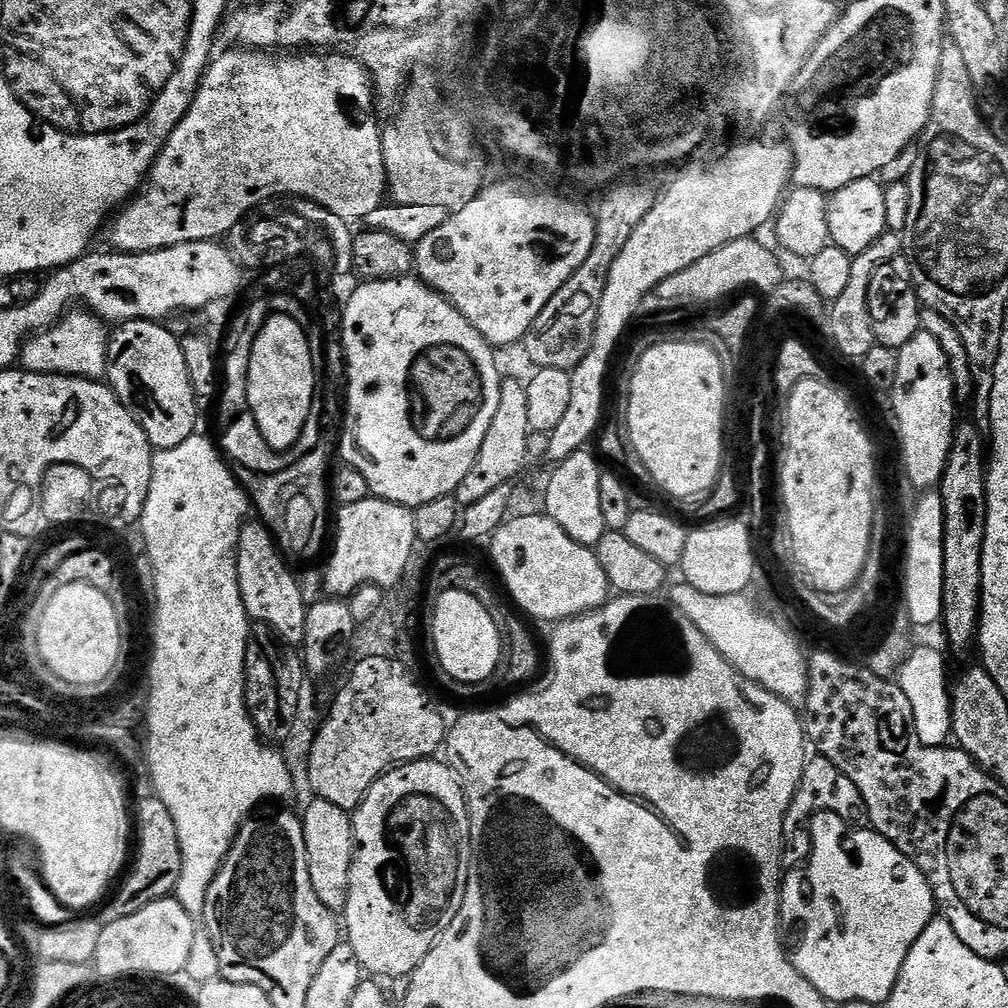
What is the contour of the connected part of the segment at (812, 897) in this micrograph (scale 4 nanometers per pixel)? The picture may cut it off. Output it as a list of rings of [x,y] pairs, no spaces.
[[[818,813],[812,820],[807,864],[803,865],[802,870],[789,871],[780,885],[780,934],[788,953],[788,960],[797,974],[806,978],[806,982],[810,982],[810,986],[814,986],[814,990],[818,990],[824,995],[825,1000],[833,1005],[847,1006],[850,1002],[870,1002],[874,1006],[884,1005],[898,982],[898,974],[906,962],[906,954],[910,954],[914,942],[922,934],[922,930],[926,930],[926,926],[938,912],[936,895],[932,893],[932,888],[927,884],[922,871],[918,870],[918,866],[904,857],[885,836],[879,836],[875,830],[867,831],[848,832],[847,826],[834,813]]]

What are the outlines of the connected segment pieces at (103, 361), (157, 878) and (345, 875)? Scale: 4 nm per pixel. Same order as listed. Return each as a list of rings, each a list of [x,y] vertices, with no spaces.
[[[72,310],[53,328],[37,332],[24,345],[19,363],[25,372],[41,372],[50,376],[79,376],[100,380],[108,371],[109,329],[99,316],[87,310]]]
[[[144,798],[139,803],[140,809],[136,812],[136,861],[127,869],[123,877],[124,885],[122,880],[115,889],[116,897],[114,892],[107,901],[108,909],[102,918],[104,924],[118,922],[118,918],[126,918],[130,914],[138,914],[138,910],[150,906],[155,900],[171,897],[176,891],[182,870],[182,854],[178,846],[178,832],[174,830],[174,820],[170,818],[164,803],[158,799]]]
[[[316,798],[311,801],[305,812],[304,837],[306,838],[306,862],[310,866],[310,886],[314,886],[314,894],[333,914],[343,913],[348,897],[350,882],[350,866],[352,865],[352,818],[338,806],[328,804]]]

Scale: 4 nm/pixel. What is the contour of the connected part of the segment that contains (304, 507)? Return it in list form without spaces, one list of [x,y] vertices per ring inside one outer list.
[[[320,443],[310,454],[295,459],[288,467],[273,476],[245,475],[242,487],[250,501],[254,512],[265,528],[276,539],[276,547],[289,561],[312,560],[324,548],[324,535],[330,532],[330,512],[328,516],[328,504],[330,505],[330,467],[328,468],[327,443]]]

